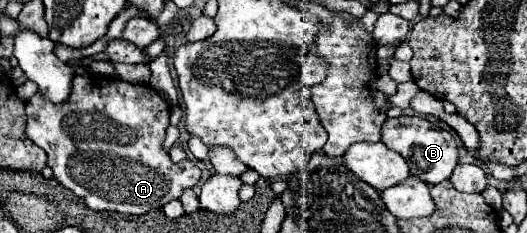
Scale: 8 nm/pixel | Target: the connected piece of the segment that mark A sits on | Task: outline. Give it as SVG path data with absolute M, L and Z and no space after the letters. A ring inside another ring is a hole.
M80 75L74 77L72 95L66 103L54 105L42 95L34 95L26 101L26 115L26 135L46 151L54 179L66 189L70 189L94 211L142 215L154 209L162 209L172 199L180 199L184 189L194 187L200 181L202 171L196 163L172 163L170 155L166 153L164 137L168 127L170 105L150 85L134 85L118 77L108 79L102 75Z

